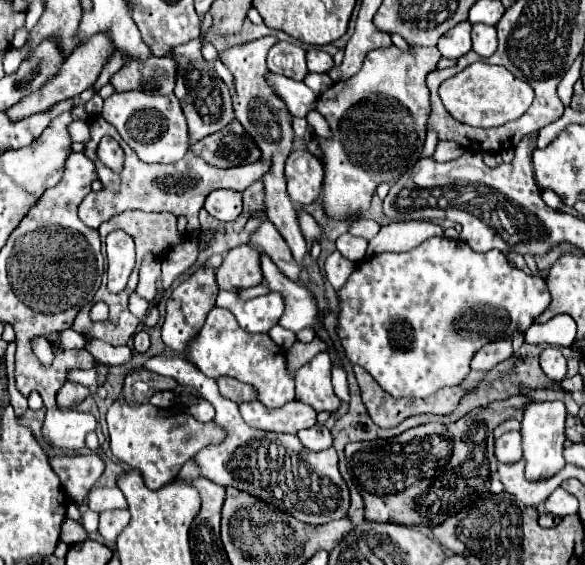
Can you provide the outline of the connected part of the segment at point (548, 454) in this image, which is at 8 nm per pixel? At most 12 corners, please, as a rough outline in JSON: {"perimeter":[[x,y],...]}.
{"perimeter":[[562,401],[524,405],[526,479],[560,473],[566,441]]}

